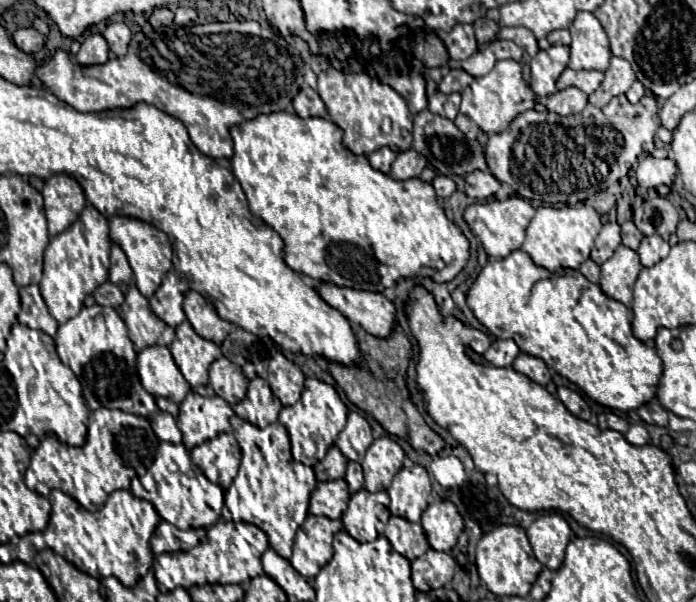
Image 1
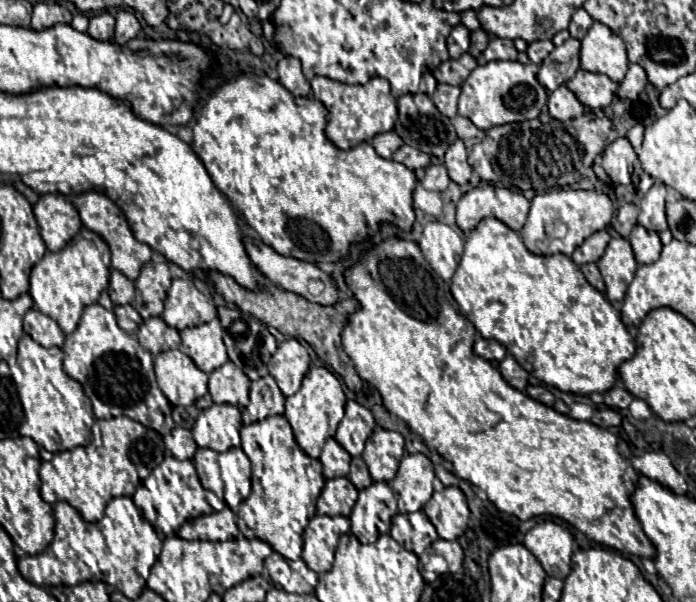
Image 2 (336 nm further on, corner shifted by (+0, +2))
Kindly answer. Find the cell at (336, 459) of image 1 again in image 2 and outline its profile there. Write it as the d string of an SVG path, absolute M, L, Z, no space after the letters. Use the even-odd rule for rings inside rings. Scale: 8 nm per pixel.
M328 438L322 454L320 454L320 462L324 466L324 476L330 478L338 478L338 476L348 476L348 466L350 466L350 456L348 452L344 452L344 448L340 448L340 444L334 438Z

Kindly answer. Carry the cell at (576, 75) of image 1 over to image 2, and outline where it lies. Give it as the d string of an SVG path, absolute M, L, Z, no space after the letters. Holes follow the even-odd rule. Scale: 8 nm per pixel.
M578 70L566 86L576 92L576 98L586 108L592 110L606 108L614 100L614 92L618 88L618 84L612 82L606 74L592 74L586 70Z

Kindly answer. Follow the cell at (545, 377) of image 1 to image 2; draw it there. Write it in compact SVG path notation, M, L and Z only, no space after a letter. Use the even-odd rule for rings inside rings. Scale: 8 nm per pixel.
M508 354L500 362L500 374L516 390L526 390L526 386L528 386L528 372L524 368L520 368L520 364L516 362L516 358L512 354Z

